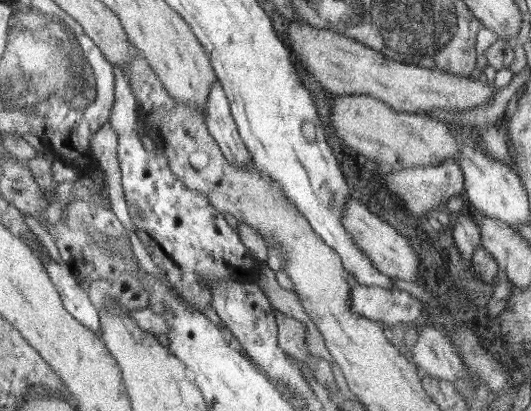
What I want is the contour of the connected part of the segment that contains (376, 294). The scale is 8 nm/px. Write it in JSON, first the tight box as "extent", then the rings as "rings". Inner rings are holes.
{"extent":[349,285,425,323],"rings":[[[355,285],[350,288],[349,303],[356,313],[378,323],[414,321],[425,315],[421,301],[408,292],[378,286]]]}

